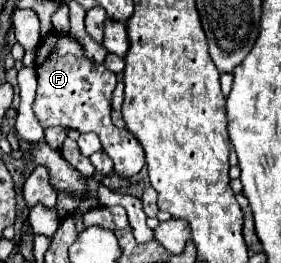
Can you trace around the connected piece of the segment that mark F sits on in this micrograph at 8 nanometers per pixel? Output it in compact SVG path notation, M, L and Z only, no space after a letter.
M57 32L41 38L35 48L35 72L37 96L33 112L43 128L61 126L77 132L95 132L101 138L103 150L115 162L115 172L123 178L135 176L145 166L143 148L137 138L125 128L115 128L111 122L111 94L117 84L115 74L103 64L93 64L75 38Z

